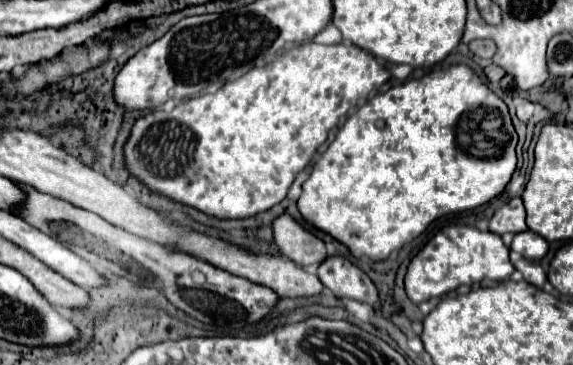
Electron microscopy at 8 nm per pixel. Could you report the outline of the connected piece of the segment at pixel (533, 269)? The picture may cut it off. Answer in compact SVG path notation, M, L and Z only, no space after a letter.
M518 259L518 261L514 263L514 267L522 273L524 281L528 281L528 283L532 283L532 285L536 285L536 287L542 287L542 285L544 285L544 281L546 281L546 271L544 271L540 265L536 265L536 263L528 261L528 259Z

